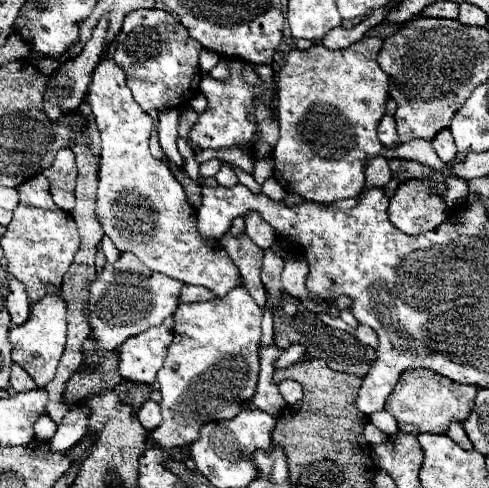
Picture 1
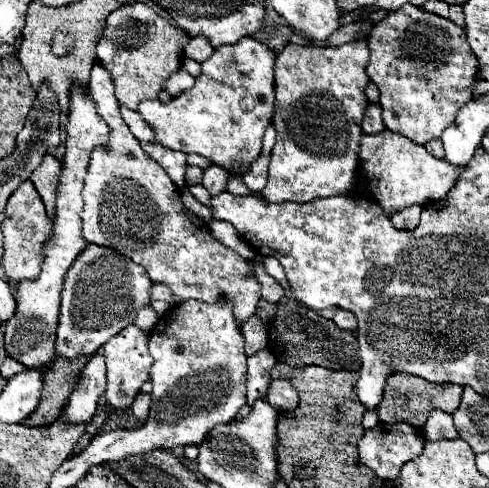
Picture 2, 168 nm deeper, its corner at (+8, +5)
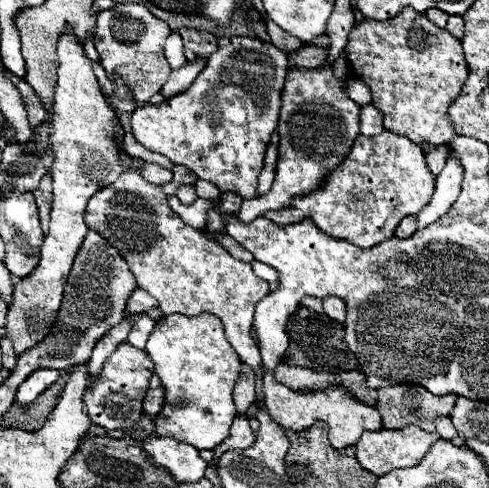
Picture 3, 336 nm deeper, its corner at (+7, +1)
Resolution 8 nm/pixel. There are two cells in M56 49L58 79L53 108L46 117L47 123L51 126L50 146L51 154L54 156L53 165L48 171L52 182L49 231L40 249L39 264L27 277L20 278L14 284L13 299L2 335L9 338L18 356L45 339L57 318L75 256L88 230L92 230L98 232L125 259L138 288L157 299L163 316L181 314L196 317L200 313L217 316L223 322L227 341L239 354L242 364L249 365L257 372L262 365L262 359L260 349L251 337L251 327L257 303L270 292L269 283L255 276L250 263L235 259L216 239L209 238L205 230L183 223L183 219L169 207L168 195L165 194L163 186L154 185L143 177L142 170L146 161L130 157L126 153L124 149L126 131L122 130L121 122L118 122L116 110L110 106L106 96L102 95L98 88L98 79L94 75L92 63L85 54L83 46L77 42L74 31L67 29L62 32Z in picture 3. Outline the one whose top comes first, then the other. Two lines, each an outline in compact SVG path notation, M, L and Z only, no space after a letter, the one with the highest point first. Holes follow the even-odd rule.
M67 29L62 32L56 49L58 79L53 108L46 117L51 126L50 146L54 156L48 171L52 182L49 231L40 249L39 264L27 277L14 284L7 324L2 331L18 356L43 341L57 318L75 256L88 233L84 214L89 198L114 183L123 171L132 166L130 155L124 149L126 131L118 122L116 110L98 88L92 63L83 46L77 42L74 31Z
M138 157L130 158L130 169L123 171L114 183L103 187L89 198L84 214L87 229L98 232L119 252L133 273L138 288L157 299L163 316L181 314L196 317L200 313L217 316L223 322L227 341L239 354L242 364L249 365L257 372L262 365L262 359L260 349L251 337L251 327L257 303L270 292L269 283L255 276L250 263L235 259L216 239L209 238L205 230L183 223L183 219L169 207L168 195L165 194L163 186L154 185L143 177L142 170L146 161Z

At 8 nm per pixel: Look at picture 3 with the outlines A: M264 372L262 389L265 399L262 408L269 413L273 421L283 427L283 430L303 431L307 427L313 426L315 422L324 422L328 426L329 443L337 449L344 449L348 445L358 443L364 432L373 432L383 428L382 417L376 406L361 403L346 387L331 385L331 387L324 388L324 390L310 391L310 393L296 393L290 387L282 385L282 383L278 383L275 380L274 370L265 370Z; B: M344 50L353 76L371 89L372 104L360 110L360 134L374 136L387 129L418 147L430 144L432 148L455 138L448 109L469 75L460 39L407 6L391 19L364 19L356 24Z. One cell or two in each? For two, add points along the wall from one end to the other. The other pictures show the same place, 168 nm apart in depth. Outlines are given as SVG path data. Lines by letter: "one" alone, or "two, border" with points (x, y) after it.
A: one
B: two, border (372, 103), (382, 115), (385, 128)

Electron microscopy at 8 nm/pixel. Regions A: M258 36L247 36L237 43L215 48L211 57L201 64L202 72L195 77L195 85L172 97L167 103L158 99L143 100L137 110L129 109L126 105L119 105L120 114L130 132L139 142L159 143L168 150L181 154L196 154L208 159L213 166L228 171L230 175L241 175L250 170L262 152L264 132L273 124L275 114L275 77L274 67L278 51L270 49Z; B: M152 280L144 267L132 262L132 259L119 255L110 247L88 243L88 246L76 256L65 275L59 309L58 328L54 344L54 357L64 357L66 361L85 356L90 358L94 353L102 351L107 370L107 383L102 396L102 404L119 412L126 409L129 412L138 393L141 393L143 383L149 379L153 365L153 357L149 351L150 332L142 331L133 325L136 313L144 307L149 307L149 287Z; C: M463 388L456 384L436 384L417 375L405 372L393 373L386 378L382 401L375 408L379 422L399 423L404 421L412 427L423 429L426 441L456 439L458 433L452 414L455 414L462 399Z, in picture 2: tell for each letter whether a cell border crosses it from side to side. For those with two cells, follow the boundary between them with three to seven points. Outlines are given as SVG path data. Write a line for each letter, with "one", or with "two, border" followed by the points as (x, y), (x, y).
A: two, border (137, 110), (145, 124), (153, 132), (154, 141)
B: two, border (132, 324), (128, 324), (114, 334), (100, 348), (101, 350)
C: two, border (451, 414), (441, 409), (434, 409), (427, 416), (423, 428)

